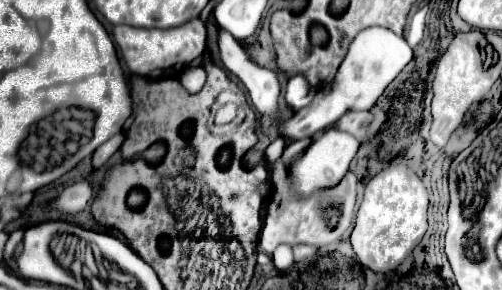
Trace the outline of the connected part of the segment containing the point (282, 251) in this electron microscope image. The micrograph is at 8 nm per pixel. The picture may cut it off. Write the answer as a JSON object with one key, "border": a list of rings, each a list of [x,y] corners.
{"border":[[[279,245],[273,253],[273,263],[279,271],[285,271],[293,265],[293,249],[289,245]]]}

